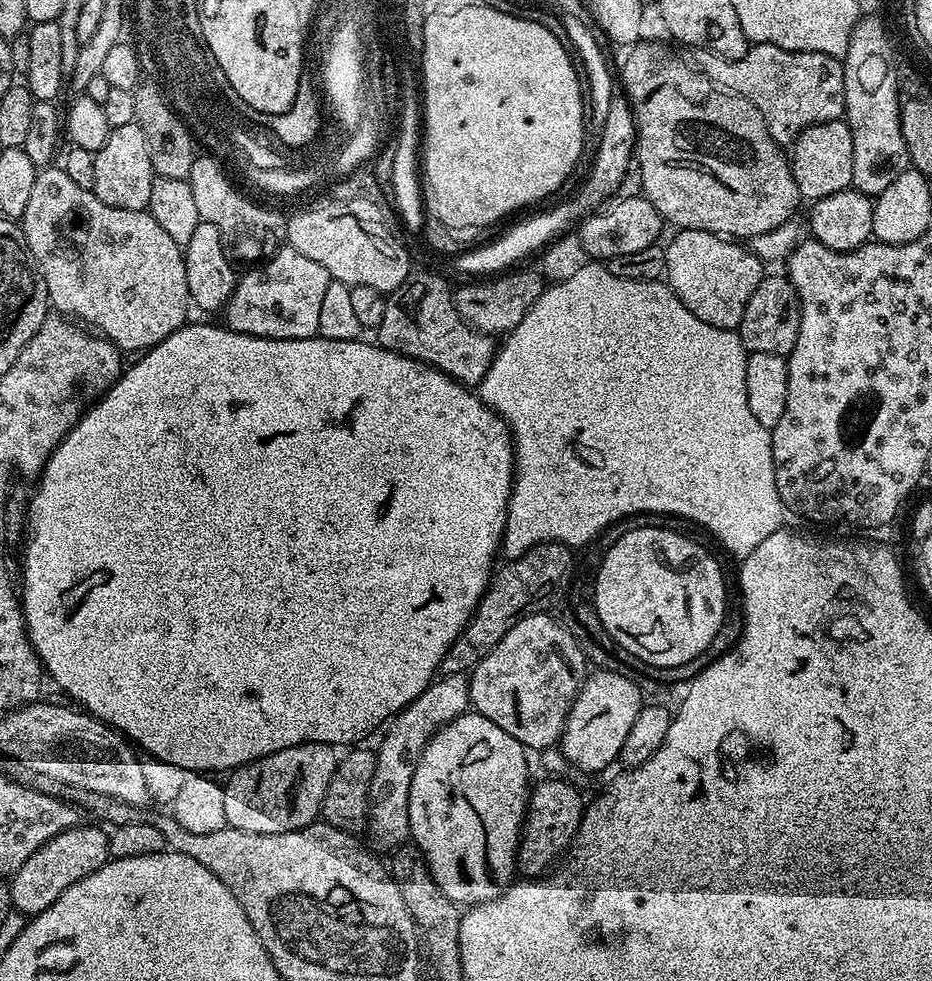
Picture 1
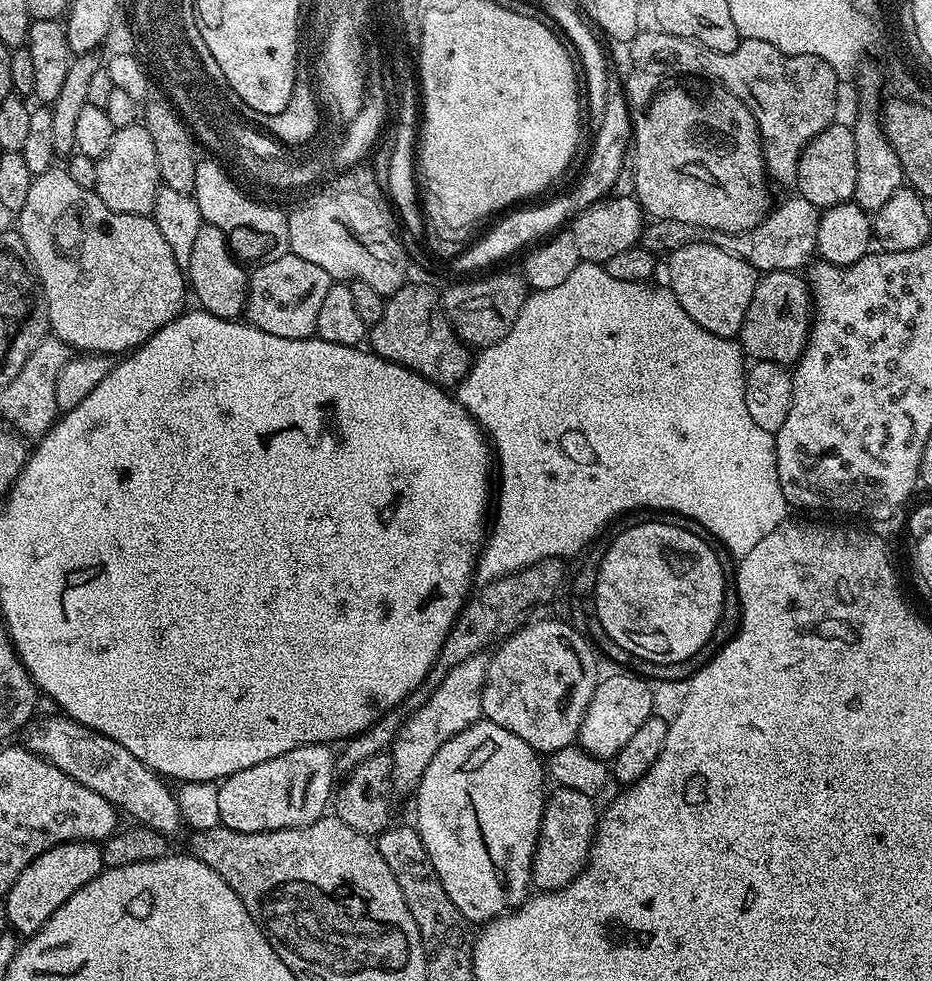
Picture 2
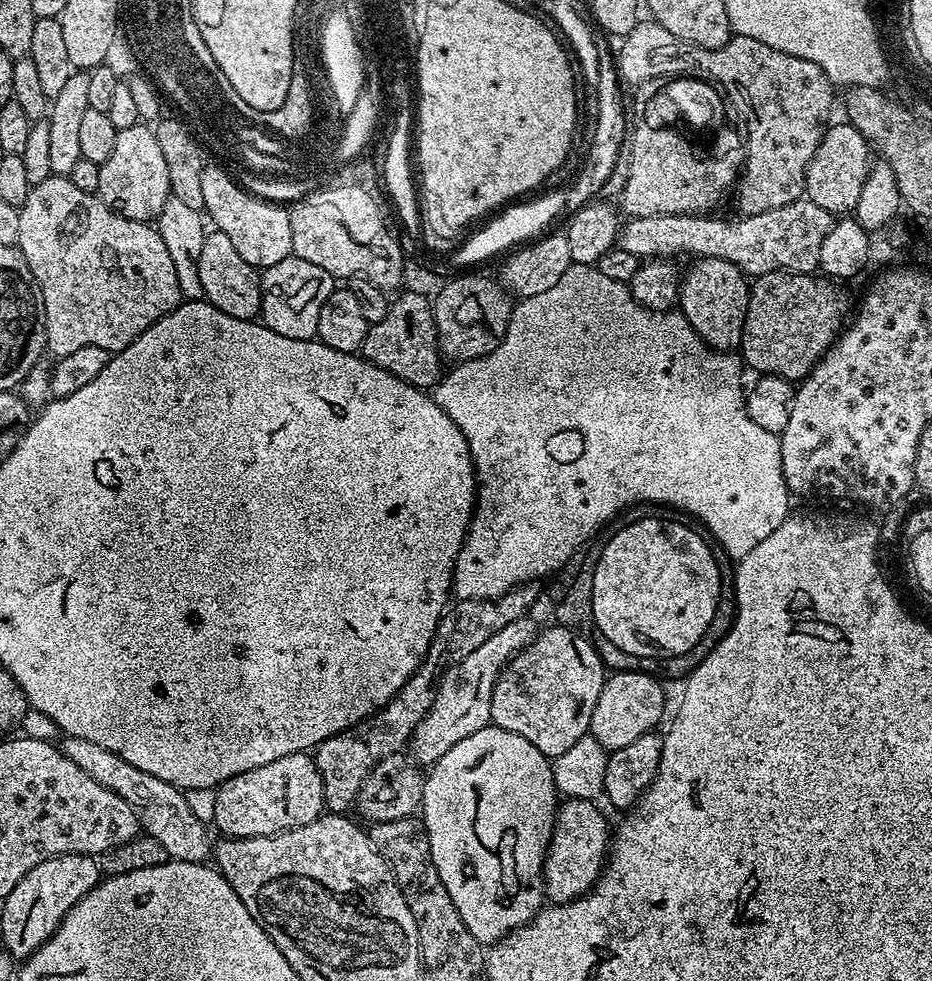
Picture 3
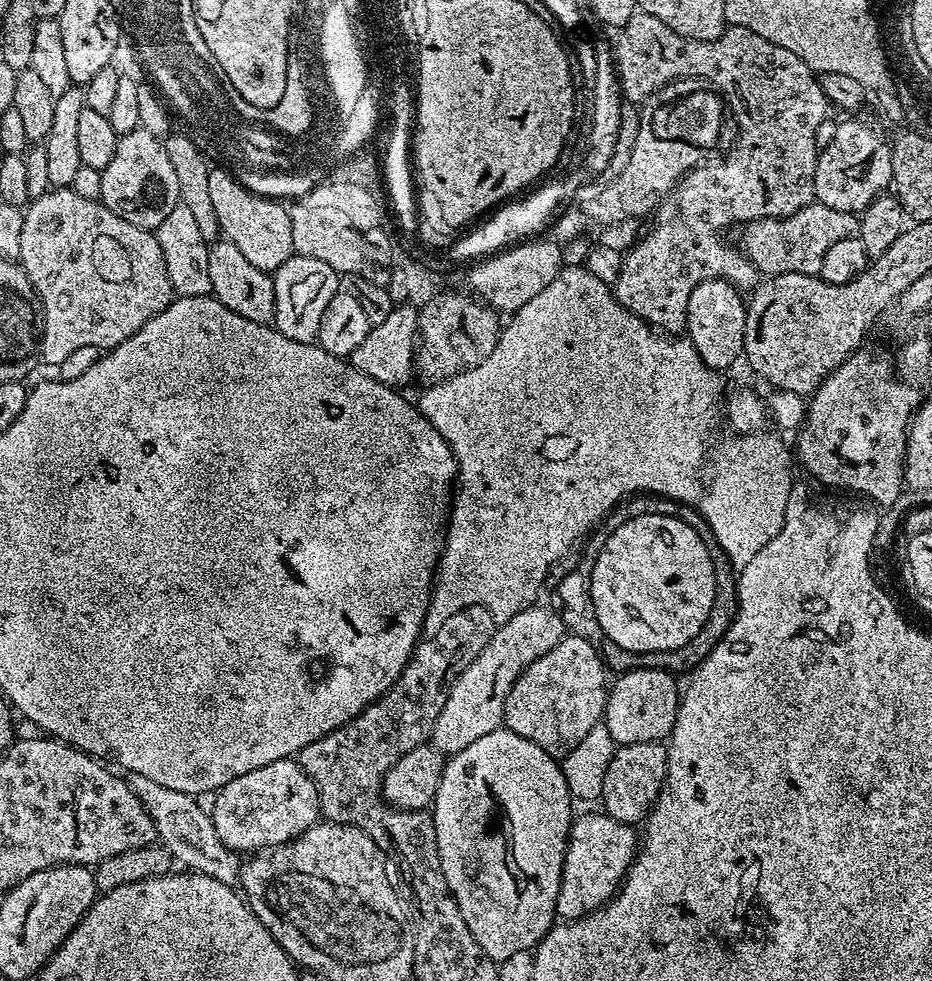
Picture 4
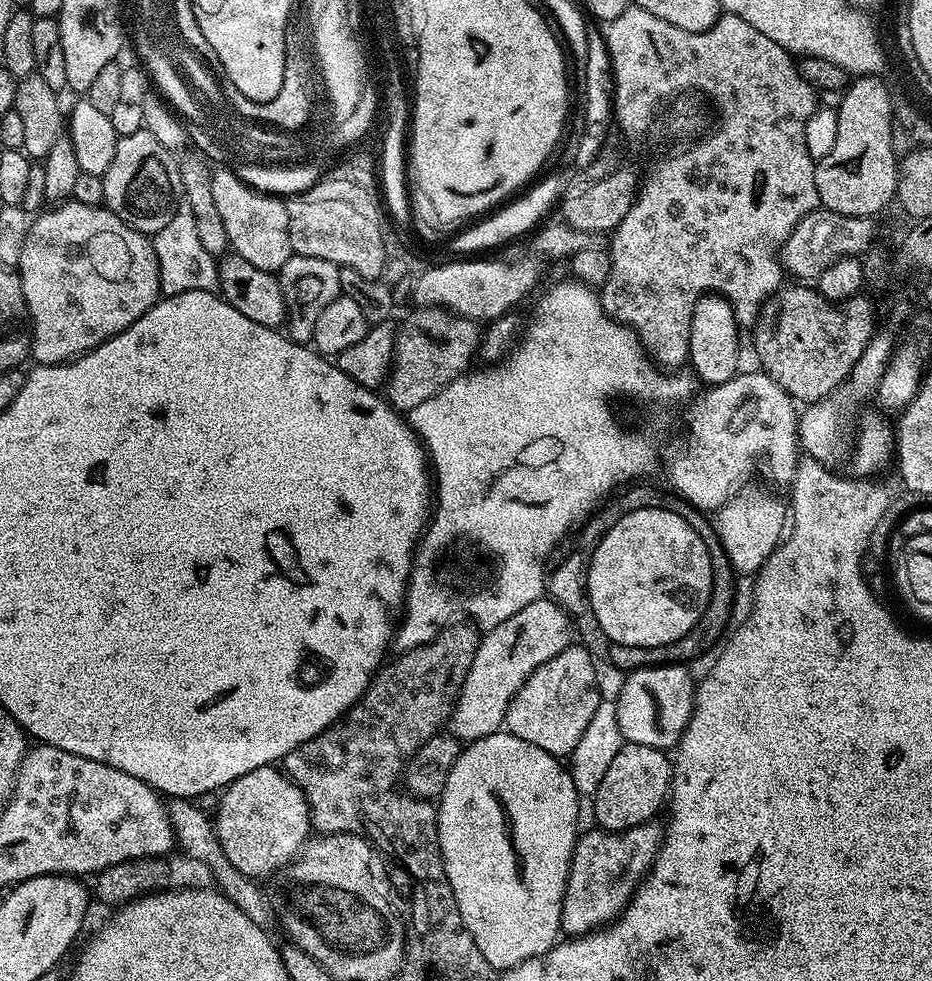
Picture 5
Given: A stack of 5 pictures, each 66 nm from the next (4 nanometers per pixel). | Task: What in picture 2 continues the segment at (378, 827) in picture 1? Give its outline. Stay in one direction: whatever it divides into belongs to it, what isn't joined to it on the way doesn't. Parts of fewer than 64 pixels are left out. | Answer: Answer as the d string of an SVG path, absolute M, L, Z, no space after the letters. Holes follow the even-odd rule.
M481 654L470 658L466 662L458 662L458 666L447 669L443 673L444 676L440 680L440 685L434 687L428 693L428 701L419 705L415 709L409 720L405 719L401 723L400 729L396 732L396 738L390 745L390 755L392 757L392 782L391 787L396 788L400 792L415 793L416 788L420 785L422 774L426 770L426 766L430 766L430 762L434 758L434 754L438 754L438 750L442 750L442 746L446 742L450 742L450 738L454 738L454 734L458 734L462 730L469 728L471 724L475 724L482 716L482 690L486 682L486 674L488 673L489 657Z

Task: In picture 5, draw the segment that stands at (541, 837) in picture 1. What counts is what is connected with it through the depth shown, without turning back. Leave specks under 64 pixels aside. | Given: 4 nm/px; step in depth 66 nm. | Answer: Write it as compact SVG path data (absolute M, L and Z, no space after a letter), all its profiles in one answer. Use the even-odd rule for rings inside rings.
M645 822L625 832L595 830L577 839L562 898L560 930L565 937L582 936L607 925L623 912L660 850L662 832L654 825Z

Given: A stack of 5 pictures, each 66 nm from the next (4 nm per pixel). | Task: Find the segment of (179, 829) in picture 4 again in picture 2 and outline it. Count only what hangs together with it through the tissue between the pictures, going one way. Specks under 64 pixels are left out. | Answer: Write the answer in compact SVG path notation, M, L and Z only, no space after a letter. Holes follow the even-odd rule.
M63 714L55 715L49 720L37 719L36 728L27 729L26 747L29 751L36 752L43 760L49 760L54 766L58 766L58 770L82 782L82 786L90 786L90 790L102 794L102 798L116 805L121 813L129 812L136 819L133 821L137 825L158 830L169 838L175 837L175 832L182 828L176 792L168 789L169 785L145 764L138 762L138 758L134 758L134 754L130 754L126 746L118 746L118 742Z

